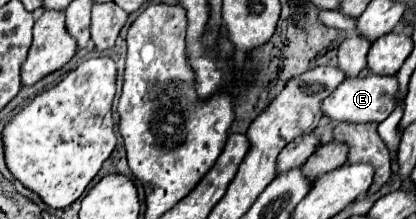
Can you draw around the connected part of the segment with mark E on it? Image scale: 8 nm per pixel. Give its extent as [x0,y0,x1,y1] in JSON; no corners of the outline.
[322,74,400,124]

